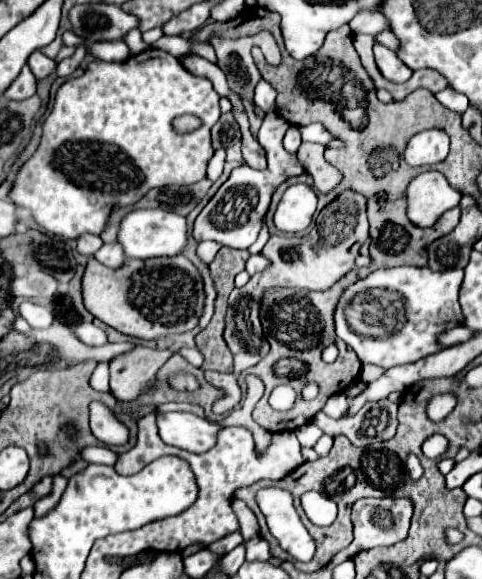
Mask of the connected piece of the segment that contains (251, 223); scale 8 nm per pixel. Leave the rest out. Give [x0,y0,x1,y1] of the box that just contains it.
[193,112,305,248]

